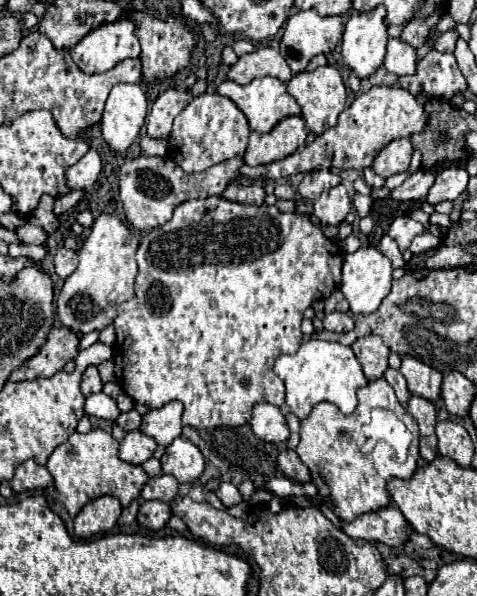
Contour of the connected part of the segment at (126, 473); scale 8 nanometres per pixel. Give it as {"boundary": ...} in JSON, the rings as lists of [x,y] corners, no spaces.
{"boundary":[[[92,429],[90,433],[72,433],[66,443],[54,449],[46,467],[54,477],[58,493],[64,497],[70,517],[76,517],[88,501],[102,495],[112,495],[120,499],[122,507],[128,507],[134,499],[138,499],[142,487],[150,479],[140,465],[130,465],[118,459],[118,441],[102,429]]]}

